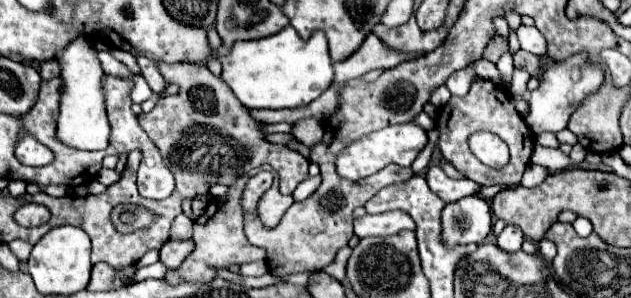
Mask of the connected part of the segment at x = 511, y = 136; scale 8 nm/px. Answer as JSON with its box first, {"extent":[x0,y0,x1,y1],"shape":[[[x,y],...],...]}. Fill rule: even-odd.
{"extent":[438,78,534,186],"shape":[[[478,78],[470,92],[462,98],[452,96],[450,102],[446,106],[440,108],[438,114],[438,130],[440,130],[440,140],[438,140],[438,148],[442,152],[442,158],[448,160],[458,172],[462,172],[466,178],[472,178],[474,182],[478,182],[480,186],[494,186],[494,184],[518,184],[526,166],[530,164],[530,156],[534,150],[534,140],[530,136],[530,130],[526,126],[526,122],[520,118],[520,114],[514,110],[508,90],[504,90],[504,86],[494,86],[492,82],[486,82],[482,78]],[[474,132],[492,132],[496,136],[500,136],[510,150],[510,160],[504,168],[496,170],[490,168],[486,164],[482,164],[468,146],[468,138]]]}

